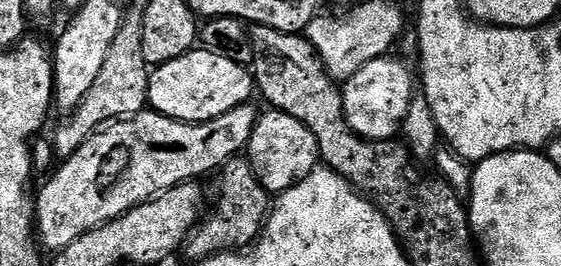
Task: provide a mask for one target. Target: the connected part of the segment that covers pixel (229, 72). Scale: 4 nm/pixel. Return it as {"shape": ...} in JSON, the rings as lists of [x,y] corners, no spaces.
{"shape":[[[194,48],[156,67],[149,75],[149,106],[177,122],[210,122],[231,112],[231,108],[246,105],[252,94],[255,94],[255,83],[246,67],[204,48]]]}

